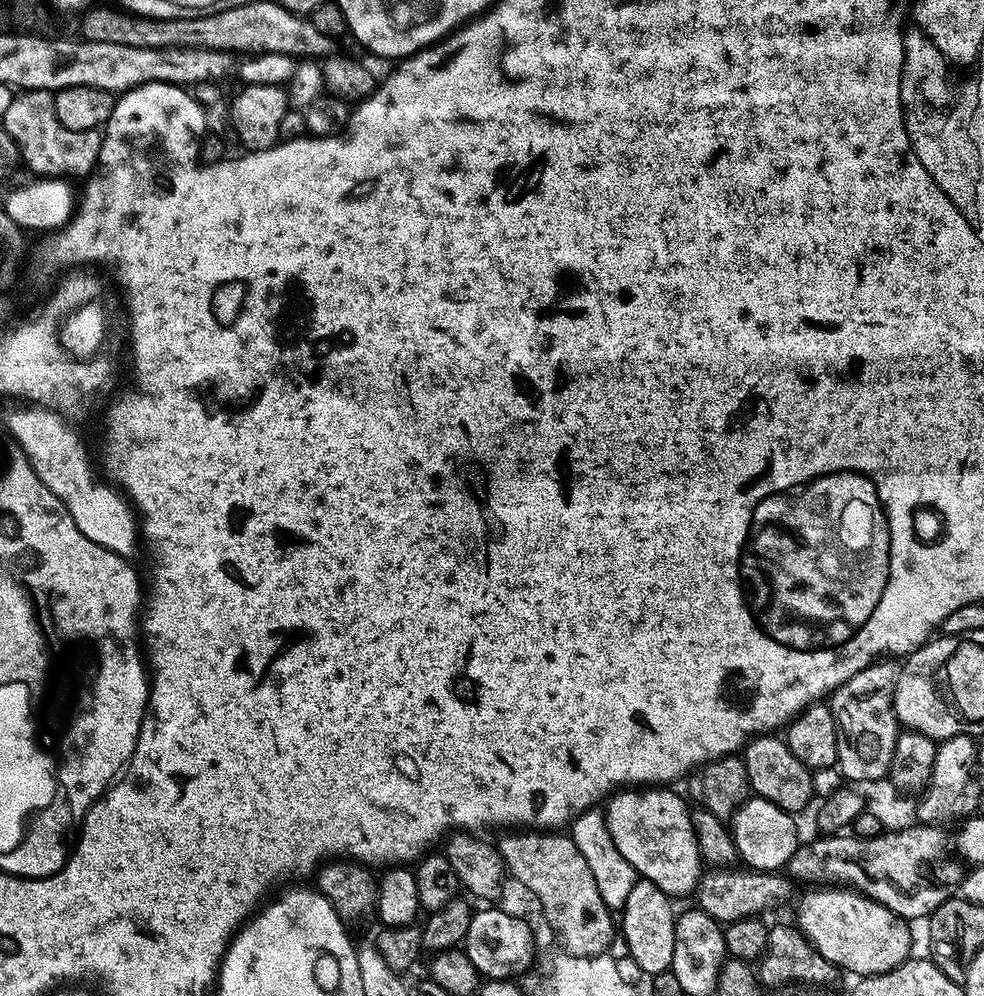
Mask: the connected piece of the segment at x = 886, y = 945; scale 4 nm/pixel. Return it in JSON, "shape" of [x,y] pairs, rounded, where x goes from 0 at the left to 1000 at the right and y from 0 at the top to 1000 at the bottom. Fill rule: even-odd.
{"shape":[[[825,894],[821,901],[813,908],[812,935],[821,941],[826,952],[835,962],[849,968],[851,973],[871,976],[871,981],[891,980],[897,976],[909,974],[920,964],[924,963],[926,954],[926,940],[923,928],[910,920],[900,910],[888,906],[883,900],[875,900],[869,894]]]}

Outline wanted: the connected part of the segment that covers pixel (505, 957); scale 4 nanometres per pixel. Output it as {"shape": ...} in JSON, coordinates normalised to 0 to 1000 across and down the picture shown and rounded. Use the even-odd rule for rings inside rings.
{"shape":[[[492,910],[489,911],[492,912],[489,916],[481,915],[470,951],[489,981],[496,984],[520,984],[528,982],[524,981],[528,979],[532,981],[546,963],[547,947],[541,941],[541,932],[535,925],[504,911],[508,910]]]}

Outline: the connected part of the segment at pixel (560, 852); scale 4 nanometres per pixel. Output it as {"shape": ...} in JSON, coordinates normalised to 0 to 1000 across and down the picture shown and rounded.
{"shape":[[[539,833],[534,837],[512,837],[506,843],[506,850],[515,879],[520,880],[537,892],[537,896],[549,907],[561,936],[565,939],[564,947],[581,960],[606,961],[619,955],[622,948],[623,913],[612,906],[612,898],[608,898],[608,886],[604,886],[604,878],[600,878],[600,869],[596,869],[596,861],[591,861],[591,853],[583,846],[580,838],[566,837],[561,833]]]}

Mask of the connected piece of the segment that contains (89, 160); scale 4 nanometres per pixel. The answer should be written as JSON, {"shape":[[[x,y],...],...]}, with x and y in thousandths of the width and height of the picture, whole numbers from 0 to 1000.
{"shape":[[[30,89],[13,95],[2,127],[14,139],[20,161],[41,179],[85,179],[97,170],[102,160],[103,134],[99,131],[76,133],[59,122],[55,110],[55,95],[47,89]]]}

